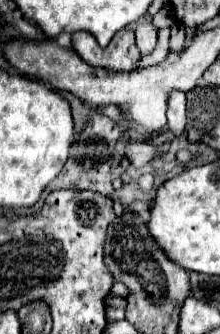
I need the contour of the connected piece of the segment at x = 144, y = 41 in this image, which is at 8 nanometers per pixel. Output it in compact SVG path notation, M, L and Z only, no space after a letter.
M145 22L145 24L139 24L135 28L135 38L137 38L137 48L141 50L141 54L149 54L153 52L155 48L155 42L157 42L157 28L153 22Z

